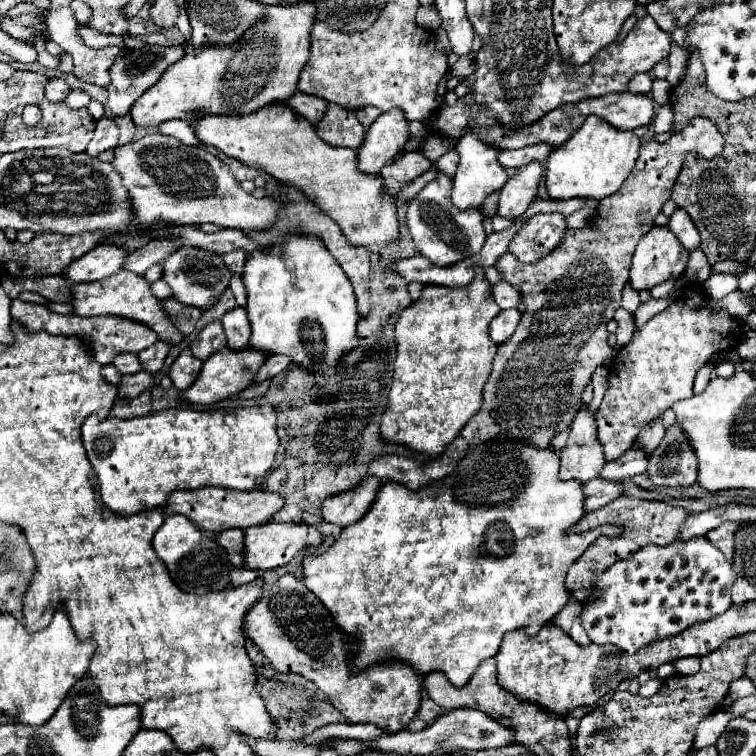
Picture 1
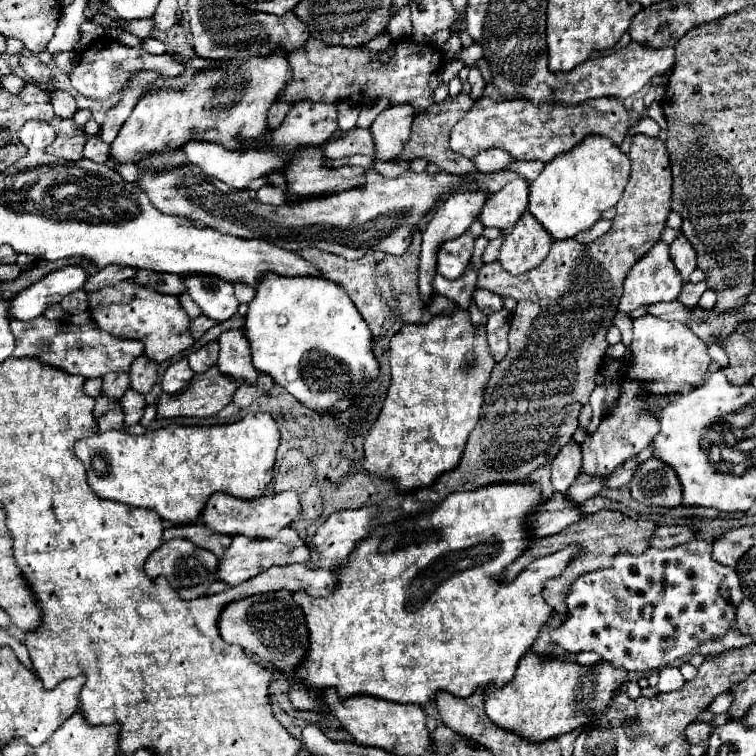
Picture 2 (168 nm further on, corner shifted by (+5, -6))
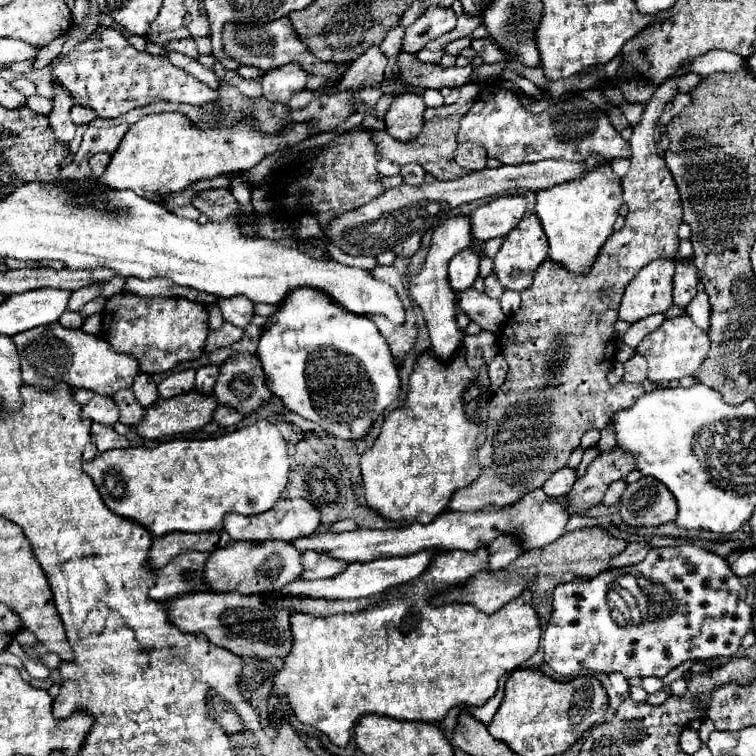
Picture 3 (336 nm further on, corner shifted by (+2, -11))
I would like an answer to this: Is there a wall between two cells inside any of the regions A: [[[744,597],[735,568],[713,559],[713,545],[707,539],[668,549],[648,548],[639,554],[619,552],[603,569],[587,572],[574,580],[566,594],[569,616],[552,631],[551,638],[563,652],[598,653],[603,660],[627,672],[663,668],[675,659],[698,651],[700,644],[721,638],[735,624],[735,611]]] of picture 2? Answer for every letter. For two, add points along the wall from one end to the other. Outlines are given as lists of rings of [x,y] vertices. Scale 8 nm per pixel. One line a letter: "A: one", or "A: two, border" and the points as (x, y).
A: one

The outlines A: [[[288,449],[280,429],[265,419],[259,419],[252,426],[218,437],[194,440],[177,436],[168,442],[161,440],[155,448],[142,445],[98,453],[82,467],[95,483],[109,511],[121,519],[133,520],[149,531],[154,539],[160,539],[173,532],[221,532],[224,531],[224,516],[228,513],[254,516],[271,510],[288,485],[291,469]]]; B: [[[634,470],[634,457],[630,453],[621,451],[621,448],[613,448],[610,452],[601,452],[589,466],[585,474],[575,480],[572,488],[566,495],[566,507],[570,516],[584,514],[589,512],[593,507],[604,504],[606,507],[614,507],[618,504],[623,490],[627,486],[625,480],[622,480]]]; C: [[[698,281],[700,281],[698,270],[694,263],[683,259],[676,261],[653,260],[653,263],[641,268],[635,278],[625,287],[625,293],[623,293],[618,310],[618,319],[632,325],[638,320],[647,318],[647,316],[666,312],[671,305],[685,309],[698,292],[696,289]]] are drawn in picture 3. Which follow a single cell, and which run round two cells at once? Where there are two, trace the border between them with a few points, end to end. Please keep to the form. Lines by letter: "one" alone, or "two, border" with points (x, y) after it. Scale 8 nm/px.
A: one
B: two, border (621, 480), (617, 479), (609, 486), (600, 502)
C: two, border (676, 261), (671, 292), (673, 304)

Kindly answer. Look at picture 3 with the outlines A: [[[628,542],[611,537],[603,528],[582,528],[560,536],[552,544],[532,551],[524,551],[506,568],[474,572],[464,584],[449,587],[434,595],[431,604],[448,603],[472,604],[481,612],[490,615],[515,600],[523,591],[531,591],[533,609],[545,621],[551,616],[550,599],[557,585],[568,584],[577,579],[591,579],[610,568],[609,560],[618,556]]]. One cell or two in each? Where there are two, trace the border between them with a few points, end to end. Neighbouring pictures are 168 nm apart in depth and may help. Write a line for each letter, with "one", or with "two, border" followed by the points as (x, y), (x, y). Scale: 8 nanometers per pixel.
A: one

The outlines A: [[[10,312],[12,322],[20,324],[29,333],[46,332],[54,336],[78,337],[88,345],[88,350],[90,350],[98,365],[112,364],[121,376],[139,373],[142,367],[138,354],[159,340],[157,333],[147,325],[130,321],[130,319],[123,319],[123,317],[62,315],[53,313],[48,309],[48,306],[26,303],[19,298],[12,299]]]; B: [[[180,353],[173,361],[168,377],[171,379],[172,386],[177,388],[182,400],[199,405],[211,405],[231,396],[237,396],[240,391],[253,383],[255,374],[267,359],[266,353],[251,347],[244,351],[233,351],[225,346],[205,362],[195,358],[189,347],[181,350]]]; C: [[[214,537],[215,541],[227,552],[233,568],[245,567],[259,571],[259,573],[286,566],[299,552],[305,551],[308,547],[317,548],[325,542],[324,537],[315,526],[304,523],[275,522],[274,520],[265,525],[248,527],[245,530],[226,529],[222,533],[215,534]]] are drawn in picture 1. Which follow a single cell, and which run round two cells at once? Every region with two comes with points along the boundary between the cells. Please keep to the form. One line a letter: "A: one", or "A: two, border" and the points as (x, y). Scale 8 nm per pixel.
A: two, border (137, 354), (123, 352), (112, 363)
B: two, border (203, 362), (196, 379), (179, 393)
C: two, border (244, 530), (243, 548), (244, 566)

